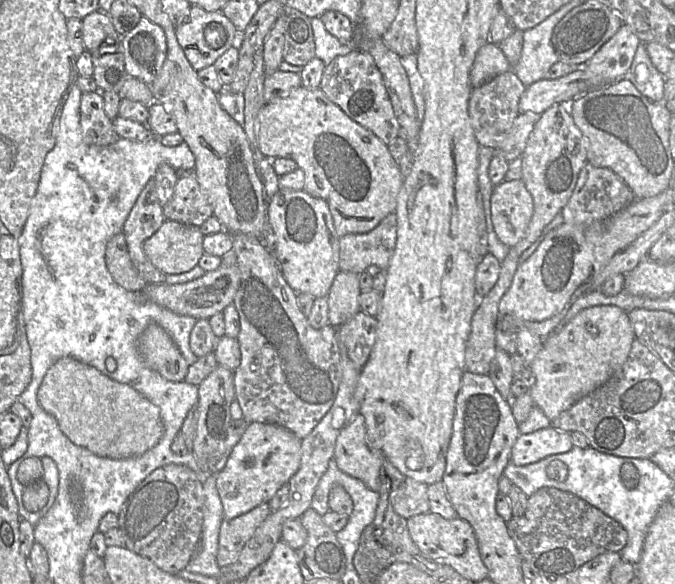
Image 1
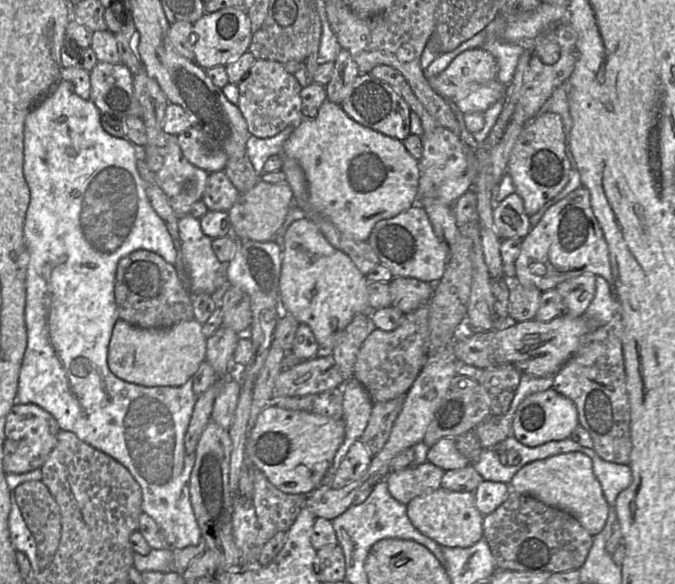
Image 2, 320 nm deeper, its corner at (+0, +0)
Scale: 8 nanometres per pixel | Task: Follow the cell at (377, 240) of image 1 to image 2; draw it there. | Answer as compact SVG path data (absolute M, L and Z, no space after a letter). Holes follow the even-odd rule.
M420 203L393 218L377 222L367 242L393 277L415 278L429 284L436 284L442 279L450 257L449 246L436 236Z

